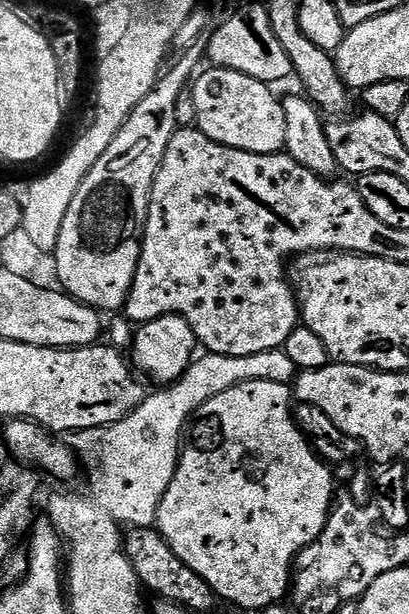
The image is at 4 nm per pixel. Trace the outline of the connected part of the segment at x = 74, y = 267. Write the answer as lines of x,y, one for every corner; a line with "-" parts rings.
187,45
182,48
182,51
183,56
175,64
172,62
160,74
149,97
145,97
145,101
141,101
141,105
133,109
129,121
121,125
121,133
113,137
113,145
109,145
109,149
101,153
101,161
97,161
97,165
89,169
89,173
81,181
81,189
77,189
73,197
73,205
69,205
69,213
65,213
65,221
61,221
61,237
57,237
57,245
53,252
55,271
59,274
58,286
78,303
85,303
103,313
115,311
118,307
120,310
126,304
141,257
143,227
147,224
147,210
151,204
153,181
165,157
165,149
169,149
169,141
177,130
175,122
177,113
181,109
179,98
182,95
184,98
189,80
200,70
199,62
204,62
205,59
202,46

